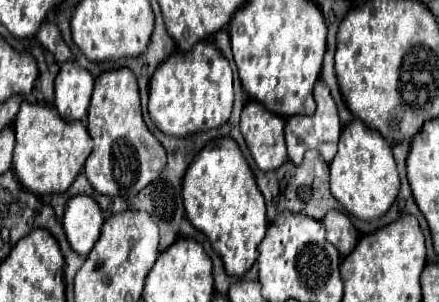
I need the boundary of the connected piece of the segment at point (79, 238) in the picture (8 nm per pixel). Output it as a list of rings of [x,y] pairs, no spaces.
[[[78,194],[68,200],[62,222],[64,222],[64,230],[70,246],[78,254],[86,256],[100,238],[104,214],[96,200],[92,200],[90,196]]]

